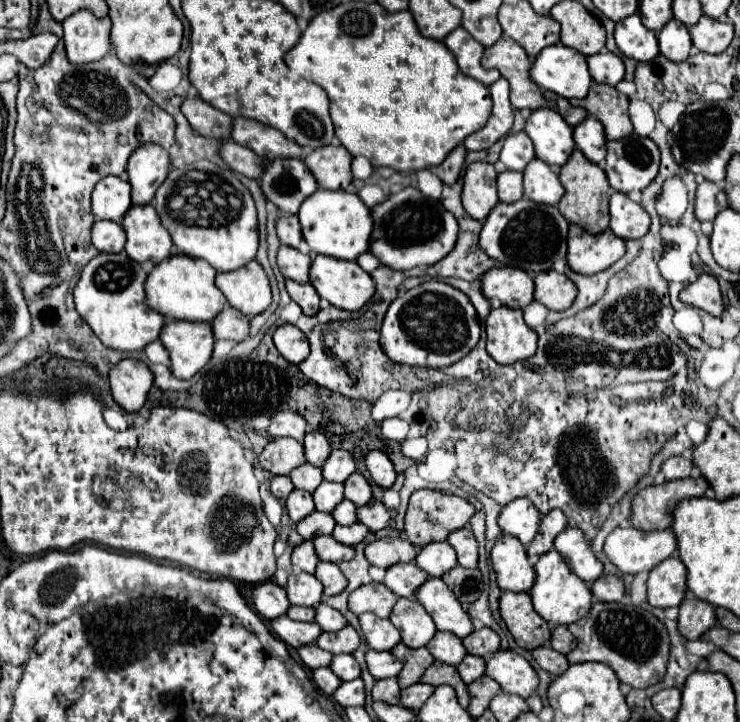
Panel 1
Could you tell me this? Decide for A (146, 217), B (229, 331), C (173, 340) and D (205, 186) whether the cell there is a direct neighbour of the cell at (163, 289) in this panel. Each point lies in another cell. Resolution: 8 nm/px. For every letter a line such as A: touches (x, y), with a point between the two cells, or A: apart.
A: touches (164, 259)
B: touches (219, 312)
C: touches (193, 320)
D: touches (198, 258)

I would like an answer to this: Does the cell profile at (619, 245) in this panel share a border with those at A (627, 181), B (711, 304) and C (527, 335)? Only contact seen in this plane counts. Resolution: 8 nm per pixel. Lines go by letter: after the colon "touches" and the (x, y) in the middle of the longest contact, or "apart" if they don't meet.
A: apart
B: apart
C: apart

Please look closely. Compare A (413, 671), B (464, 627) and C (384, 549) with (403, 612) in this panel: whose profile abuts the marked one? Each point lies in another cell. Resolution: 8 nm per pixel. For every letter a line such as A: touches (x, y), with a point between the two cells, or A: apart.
A: touches (412, 647)
B: touches (426, 612)
C: apart

